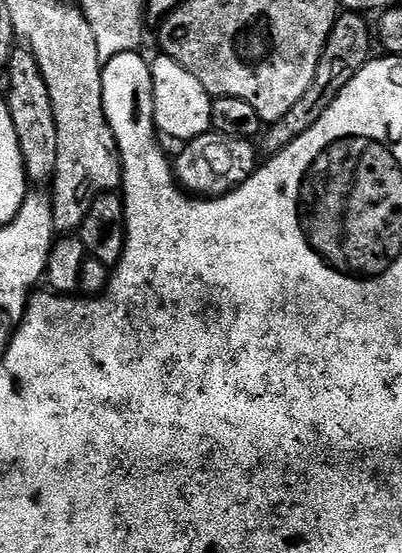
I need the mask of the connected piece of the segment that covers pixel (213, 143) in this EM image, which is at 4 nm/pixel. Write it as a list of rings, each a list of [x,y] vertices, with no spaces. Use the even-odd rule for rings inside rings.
[[[214,131],[186,142],[180,149],[183,150],[179,158],[176,156],[173,161],[175,179],[188,193],[201,197],[222,197],[230,193],[255,174],[261,161],[255,141],[233,139],[233,135],[221,135]]]

